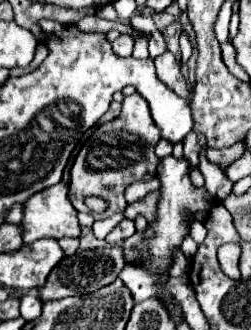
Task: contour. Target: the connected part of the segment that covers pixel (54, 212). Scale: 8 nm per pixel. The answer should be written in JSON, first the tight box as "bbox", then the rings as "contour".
{"bbox":[23,182,81,244],"contour":[[[59,182],[51,188],[45,188],[37,194],[33,194],[23,208],[23,242],[25,244],[33,244],[39,238],[79,238],[81,236],[81,226],[77,222],[77,210],[71,206],[71,202],[67,200],[67,184]]]}

